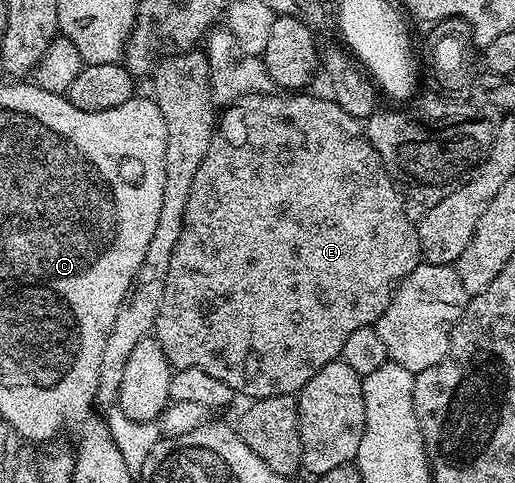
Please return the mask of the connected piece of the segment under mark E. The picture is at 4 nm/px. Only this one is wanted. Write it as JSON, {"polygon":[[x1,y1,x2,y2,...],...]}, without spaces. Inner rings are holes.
{"polygon":[[309,93,244,95,241,99,228,104,222,110,225,111,222,115,220,112,219,118,215,123,213,140,207,149,207,157,203,157,203,165,199,165,199,173,195,173,195,181,191,181,191,197,187,201,187,209,183,217,183,233,179,237,179,245,175,245,175,253,171,253,171,265,167,269,167,285,163,289,163,305,159,305,155,338,159,345,162,346,163,353,166,354,170,366,173,369,203,369,203,373,211,373,211,377,219,377,219,381,224,381,226,385,231,385,234,393,238,396,246,395,246,400,249,401,266,399,276,395,296,396,303,389,303,385,307,385,307,381,311,381,311,377,315,377,315,373,319,373,319,369,323,369,323,365,341,358,343,344,347,341,347,337,351,337,351,333,355,333,355,329,372,327,376,324,377,318,384,313,387,305,392,301,393,292,396,291,397,286,423,262,421,250,419,249,419,233,414,220,412,218,409,220,409,215,405,212,406,196,399,190,393,176,389,174,389,170,383,165,379,153,371,145,371,141,367,136,365,136,362,120,344,111,332,98,320,99,317,95,305,94]]}

